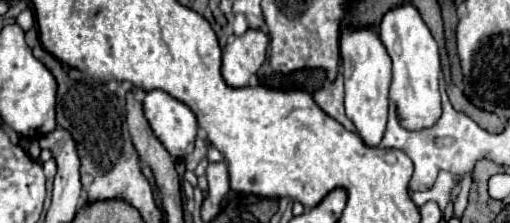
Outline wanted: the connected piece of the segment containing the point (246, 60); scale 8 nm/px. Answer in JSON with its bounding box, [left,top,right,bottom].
[222,31,268,87]

